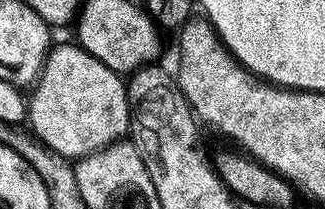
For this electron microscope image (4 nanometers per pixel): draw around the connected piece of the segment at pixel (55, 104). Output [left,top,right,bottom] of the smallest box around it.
[27,45,131,160]

